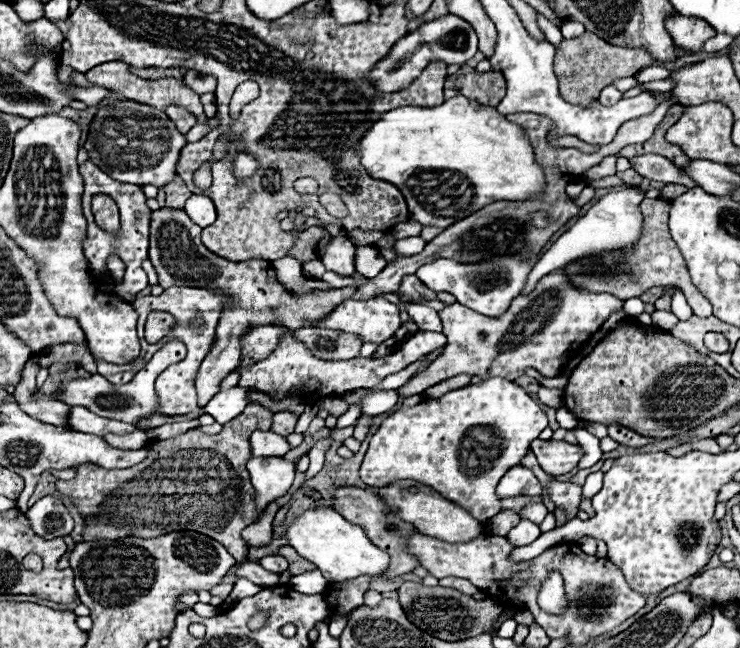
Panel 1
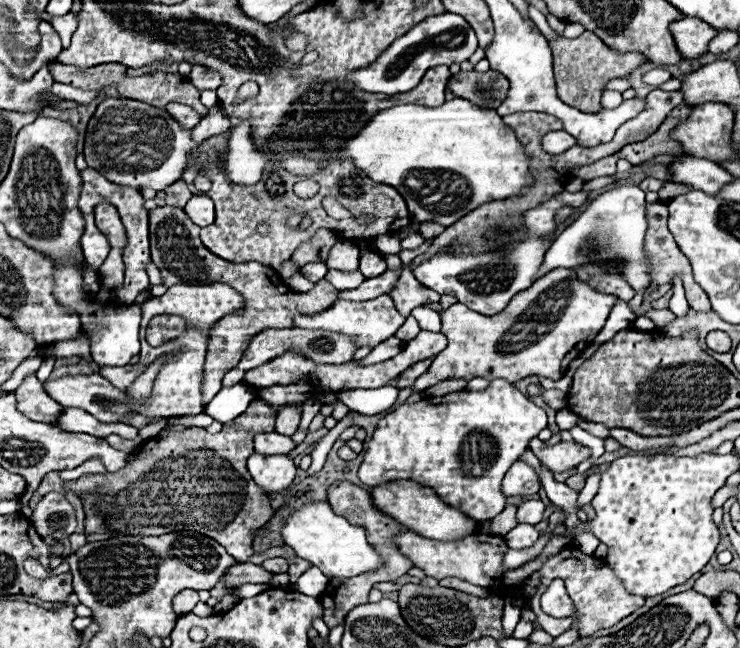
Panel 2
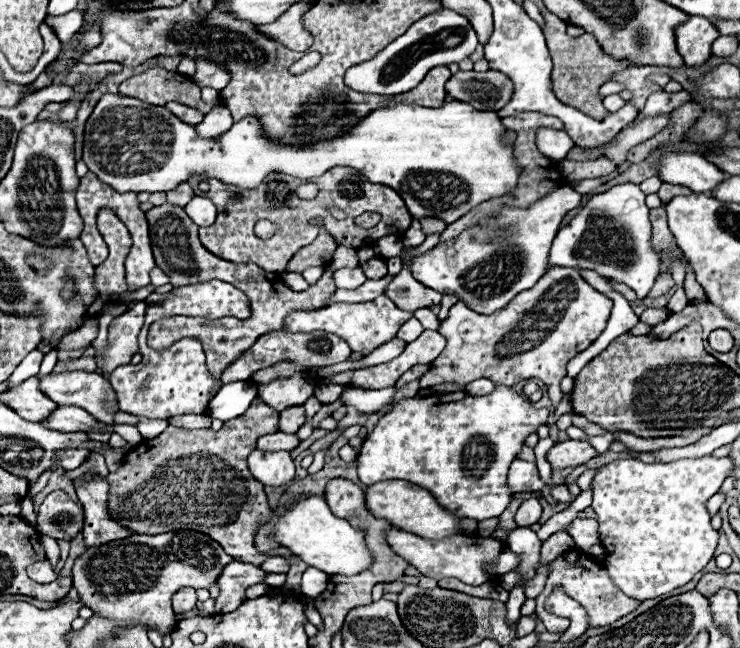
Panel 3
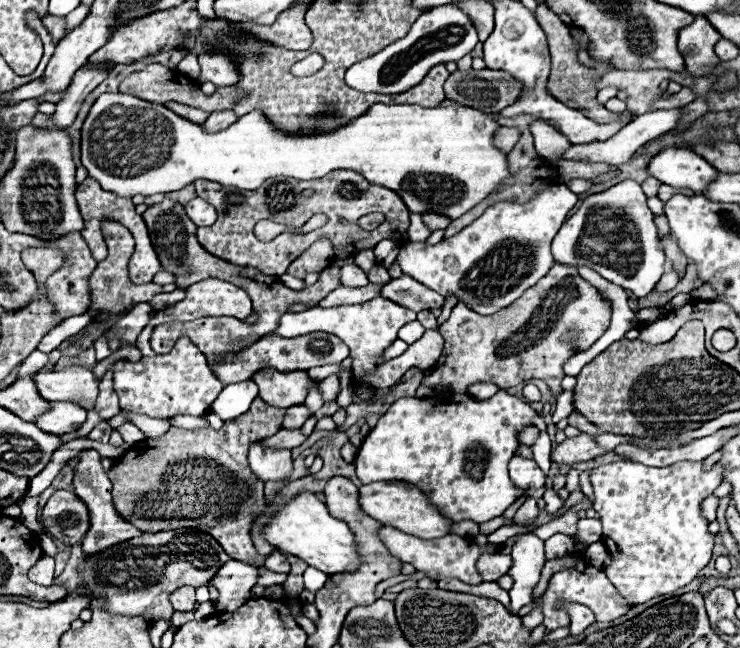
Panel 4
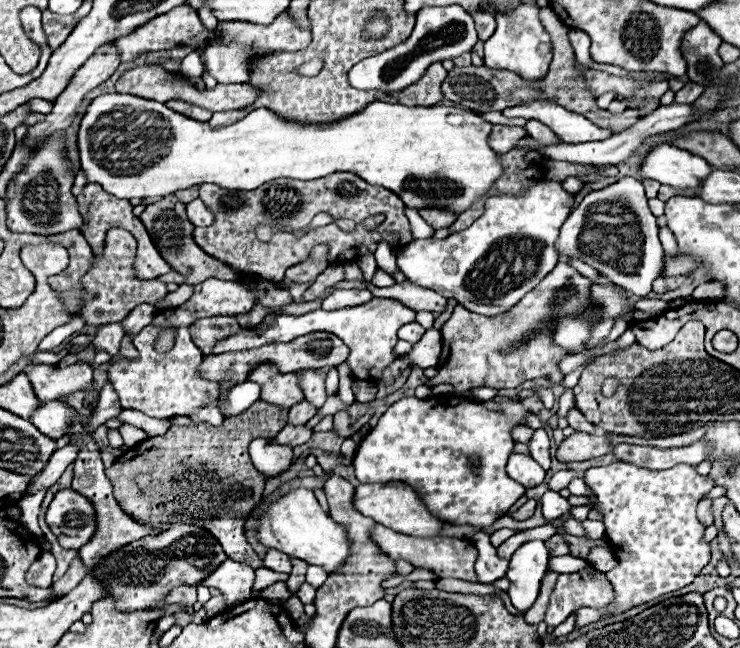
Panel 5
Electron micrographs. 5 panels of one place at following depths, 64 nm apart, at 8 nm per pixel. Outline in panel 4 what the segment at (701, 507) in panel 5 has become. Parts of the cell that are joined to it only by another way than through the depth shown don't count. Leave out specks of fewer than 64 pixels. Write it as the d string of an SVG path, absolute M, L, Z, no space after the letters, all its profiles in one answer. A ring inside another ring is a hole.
M708 496L708 500L704 500L704 504L702 504L702 514L704 514L706 520L710 520L710 522L716 518L718 500L720 500L720 498L716 498L716 496Z

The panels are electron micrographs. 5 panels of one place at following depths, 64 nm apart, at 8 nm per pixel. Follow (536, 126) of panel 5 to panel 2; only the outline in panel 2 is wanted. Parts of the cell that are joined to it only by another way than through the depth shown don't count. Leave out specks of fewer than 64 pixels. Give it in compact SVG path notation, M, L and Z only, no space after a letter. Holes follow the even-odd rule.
M558 130L558 132L548 132L544 138L542 138L542 146L546 152L552 152L552 154L558 154L558 152L566 152L568 148L576 146L576 138L572 138L568 132L564 130Z

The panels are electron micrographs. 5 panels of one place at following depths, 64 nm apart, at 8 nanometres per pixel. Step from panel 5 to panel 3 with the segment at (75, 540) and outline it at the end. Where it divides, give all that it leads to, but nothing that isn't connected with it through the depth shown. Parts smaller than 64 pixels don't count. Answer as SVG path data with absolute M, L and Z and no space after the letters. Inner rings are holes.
M54 490L38 508L36 530L56 540L72 540L82 530L82 518L82 508L62 490Z

